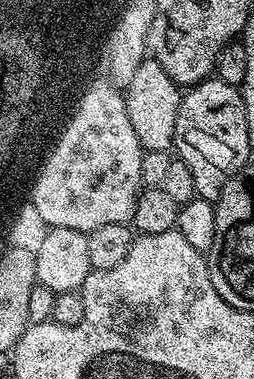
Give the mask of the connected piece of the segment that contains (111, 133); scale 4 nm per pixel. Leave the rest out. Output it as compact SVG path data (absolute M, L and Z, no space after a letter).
M110 82L103 87L95 88L88 97L74 126L70 127L62 139L61 147L47 163L41 179L38 179L37 203L39 211L50 222L62 223L60 229L76 229L79 233L89 233L92 229L100 229L100 225L116 225L130 223L134 217L138 193L142 190L140 177L140 161L142 146L132 129L132 121L128 121L128 113L122 109L119 94Z

